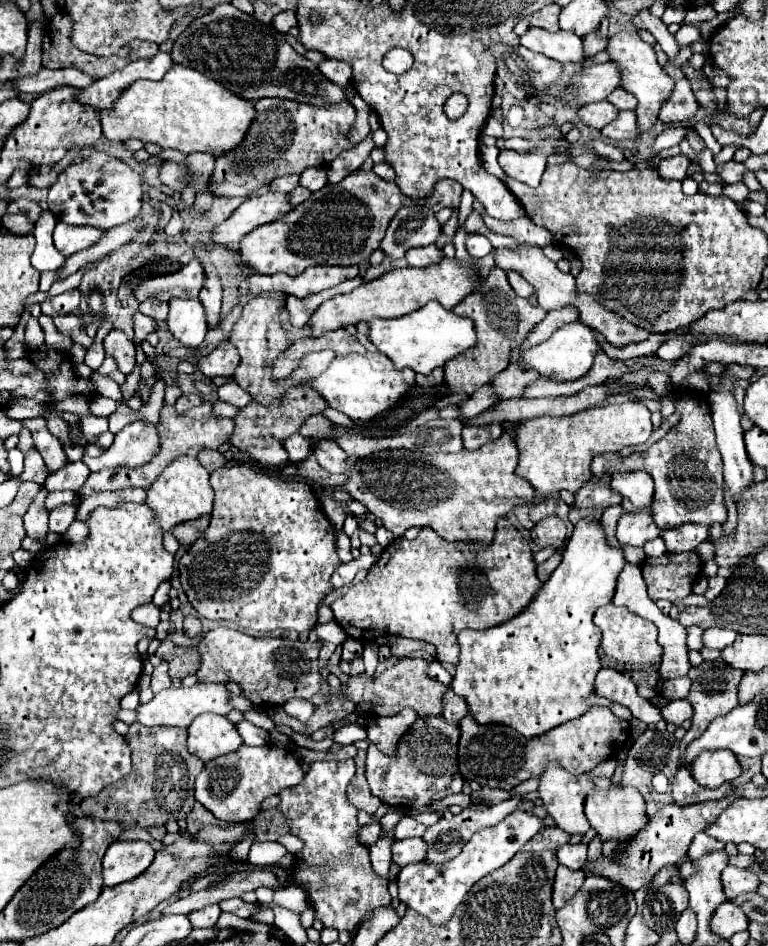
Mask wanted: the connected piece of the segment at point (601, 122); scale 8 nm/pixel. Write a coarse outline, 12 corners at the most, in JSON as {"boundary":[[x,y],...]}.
{"boundary":[[608,101],[578,109],[578,119],[602,129],[618,115]]}

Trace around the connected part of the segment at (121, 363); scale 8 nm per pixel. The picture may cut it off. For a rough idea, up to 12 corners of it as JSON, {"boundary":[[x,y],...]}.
{"boundary":[[122,331],[106,335],[106,355],[128,375],[136,367],[136,347]]}

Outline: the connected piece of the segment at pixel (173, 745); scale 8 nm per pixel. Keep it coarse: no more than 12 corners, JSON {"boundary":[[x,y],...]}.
{"boundary":[[132,723],[132,771],[80,803],[122,827],[184,819],[204,763],[186,729]]}

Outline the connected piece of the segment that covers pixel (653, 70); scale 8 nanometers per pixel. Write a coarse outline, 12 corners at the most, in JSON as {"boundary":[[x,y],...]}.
{"boundary":[[618,31],[606,53],[620,87],[638,99],[638,129],[648,131],[674,79],[638,31]]}

